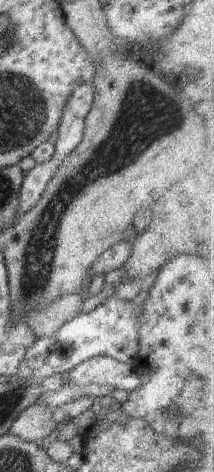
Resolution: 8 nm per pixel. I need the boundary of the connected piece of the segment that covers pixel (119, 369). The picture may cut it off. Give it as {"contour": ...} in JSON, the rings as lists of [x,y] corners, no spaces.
{"contour":[[[98,355],[70,369],[65,386],[110,385],[132,392],[140,386],[140,377],[134,367],[114,357]]]}

